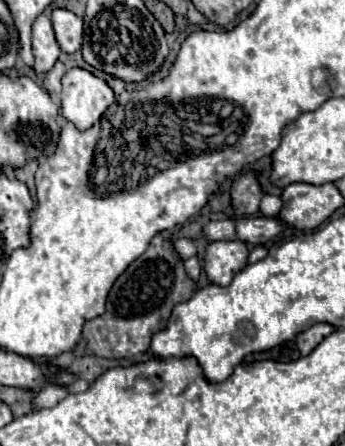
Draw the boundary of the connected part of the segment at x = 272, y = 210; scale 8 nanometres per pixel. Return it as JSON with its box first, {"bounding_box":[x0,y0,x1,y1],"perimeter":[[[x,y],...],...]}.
{"bounding_box":[259,195,281,217],"perimeter":[[[265,195],[265,197],[261,199],[259,211],[261,211],[265,217],[275,217],[275,215],[279,213],[279,209],[281,209],[281,199],[279,199],[279,197],[275,197],[275,195]]]}

